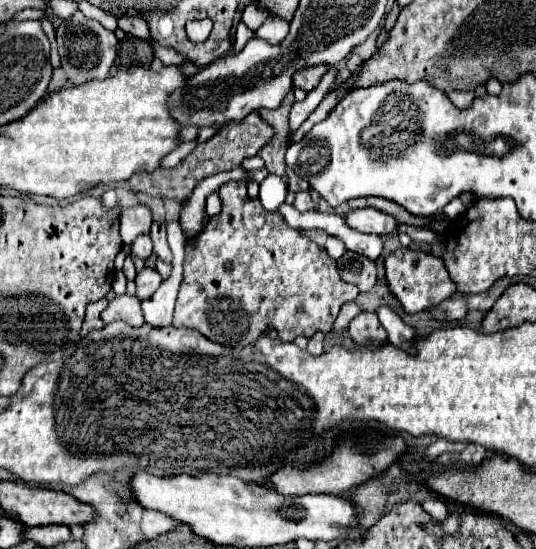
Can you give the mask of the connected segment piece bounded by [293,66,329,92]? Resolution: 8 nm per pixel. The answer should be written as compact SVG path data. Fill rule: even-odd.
M309 66L307 70L299 70L299 74L295 74L295 88L303 88L303 90L313 90L317 84L319 84L319 80L321 80L321 76L327 72L327 68L329 66Z

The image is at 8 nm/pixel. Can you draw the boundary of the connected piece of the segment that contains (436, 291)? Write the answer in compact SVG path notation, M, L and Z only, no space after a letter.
M409 248L395 250L385 258L385 274L391 292L399 298L405 312L429 310L439 302L451 298L457 290L455 282L447 274L447 268L443 266L443 260L433 254L425 254L421 250L409 250Z

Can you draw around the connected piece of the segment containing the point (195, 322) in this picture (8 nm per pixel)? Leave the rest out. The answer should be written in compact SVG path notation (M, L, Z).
M227 182L217 194L223 210L211 216L203 232L189 238L185 246L183 282L177 296L173 326L197 330L223 346L249 346L267 326L273 326L283 342L293 342L299 334L311 338L317 330L325 334L331 332L339 308L359 294L355 286L339 278L337 262L299 230L291 230L279 212L267 212L259 198L251 200L245 182Z

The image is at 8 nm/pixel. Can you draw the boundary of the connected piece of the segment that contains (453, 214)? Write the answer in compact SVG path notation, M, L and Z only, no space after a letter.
M455 198L455 200L451 200L451 202L443 208L443 212L445 212L451 220L455 220L455 218L459 218L459 216L463 216L463 214L465 214L465 206L461 204L461 200L459 200L459 198Z

